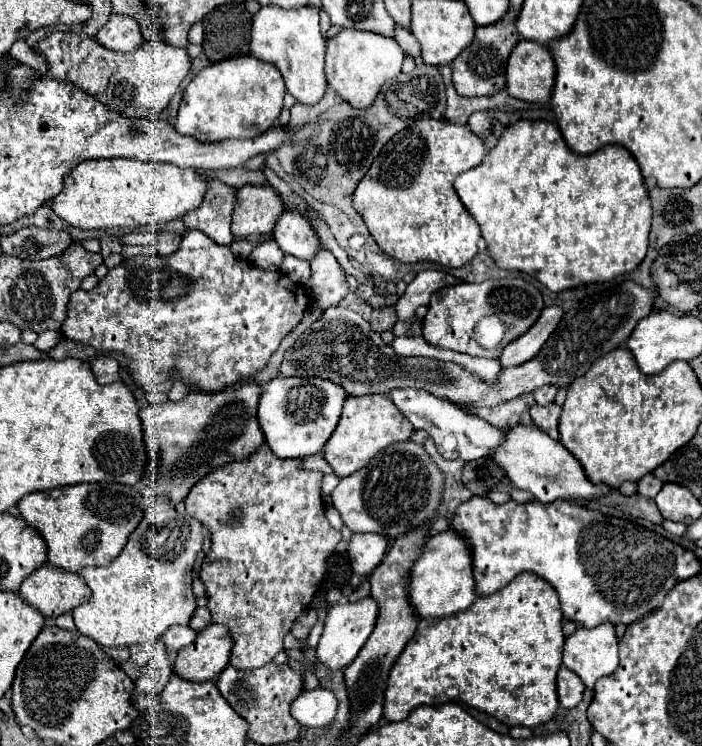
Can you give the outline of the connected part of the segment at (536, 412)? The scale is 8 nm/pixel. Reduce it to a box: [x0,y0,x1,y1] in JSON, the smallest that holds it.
[531,404,561,440]

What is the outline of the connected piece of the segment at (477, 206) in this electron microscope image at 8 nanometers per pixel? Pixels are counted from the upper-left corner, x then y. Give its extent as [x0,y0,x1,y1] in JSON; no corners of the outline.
[455,120,651,292]

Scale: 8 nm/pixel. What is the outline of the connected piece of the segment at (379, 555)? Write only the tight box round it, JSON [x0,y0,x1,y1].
[347,532,387,578]

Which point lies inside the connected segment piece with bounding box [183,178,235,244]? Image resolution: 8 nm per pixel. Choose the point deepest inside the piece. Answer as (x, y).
(213, 217)

